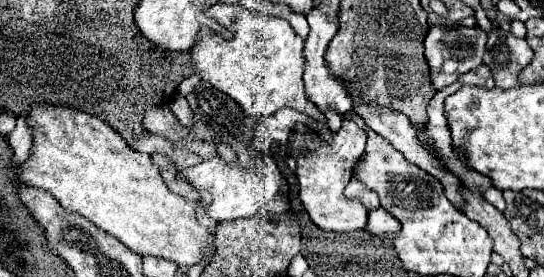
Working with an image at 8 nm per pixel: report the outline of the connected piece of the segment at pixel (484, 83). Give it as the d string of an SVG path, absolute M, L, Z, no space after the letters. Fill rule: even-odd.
M480 64L476 70L470 70L462 76L458 76L458 82L462 84L474 84L474 86L482 86L482 88L494 88L494 78L490 74L490 68Z

